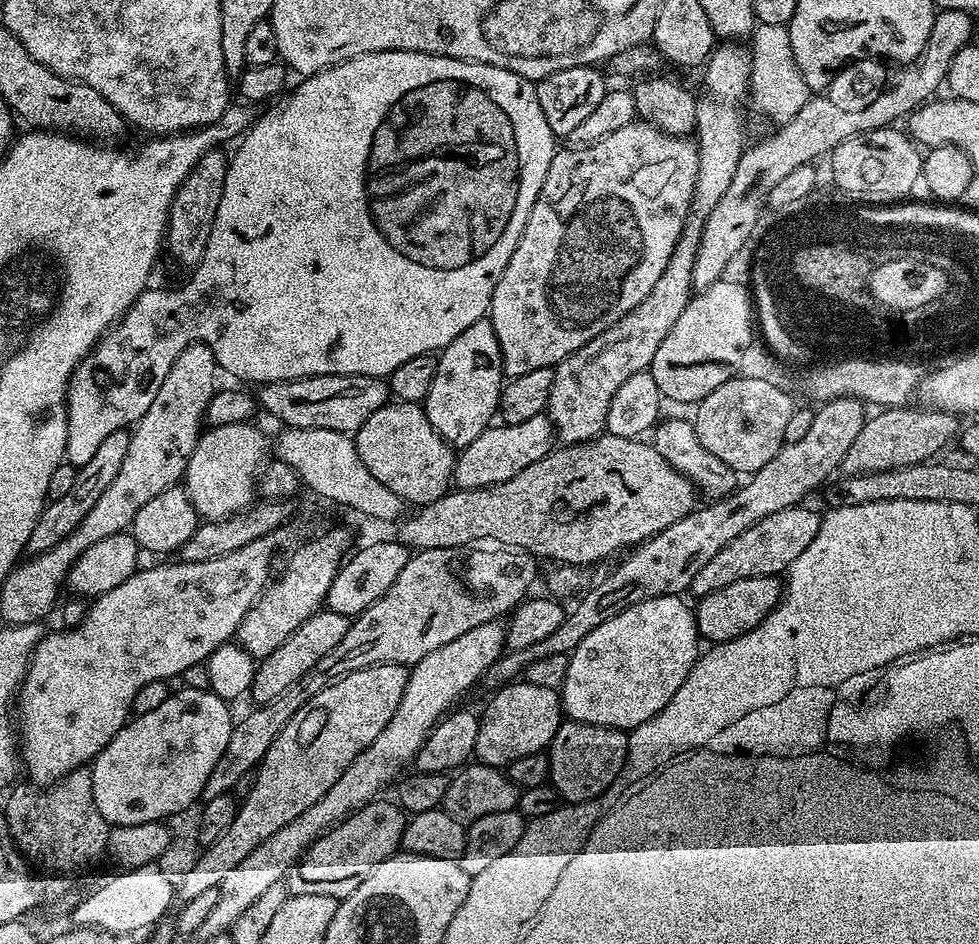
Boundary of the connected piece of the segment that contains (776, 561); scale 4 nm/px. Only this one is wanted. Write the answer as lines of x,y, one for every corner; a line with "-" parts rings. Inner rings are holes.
797,506
778,510
778,514
766,514
762,522
754,522
750,530
742,530
730,546
722,546
702,570
698,570
690,589
693,597
699,598
714,590
722,590
722,586
730,586
730,582
739,582
742,578
758,578
759,576
779,577
787,573
788,568
814,542
814,534
820,529
821,513
811,512
808,506

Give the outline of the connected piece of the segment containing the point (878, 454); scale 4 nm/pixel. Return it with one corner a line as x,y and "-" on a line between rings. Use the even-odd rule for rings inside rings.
931,406
912,408
885,408
877,411
877,416
869,415
864,421
854,446
846,450
843,471
849,476
905,468
931,461
948,443
958,436
957,417
951,412
937,412

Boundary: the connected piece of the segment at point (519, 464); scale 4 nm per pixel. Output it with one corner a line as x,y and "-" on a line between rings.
547,414
526,418
526,422
509,424
503,430
505,432
489,430
478,434
478,438
470,442
470,446
459,449
452,475
457,489
489,488
498,482
506,482
506,478
522,474
526,466
538,462
538,458
545,456
554,447
552,419

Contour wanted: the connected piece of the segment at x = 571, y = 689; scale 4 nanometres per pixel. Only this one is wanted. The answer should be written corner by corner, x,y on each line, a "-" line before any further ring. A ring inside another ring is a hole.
659,596
658,598
643,600
618,614
614,614
614,618
602,622
602,626
598,626
598,630
590,630
590,634
586,634
586,638
582,638
582,642
578,642
578,646
568,656
566,678
563,686
558,690
563,715
567,719
576,720
579,723
633,730
632,728
639,729
651,716
658,714
658,710
662,710
662,706
666,706
666,702
670,702
670,698
674,698
674,694
678,694
678,686
682,686
682,682
686,682
686,674
690,674
694,662
699,658
702,651
702,637
696,628
695,611
691,607
687,608
682,601
683,599
680,596

